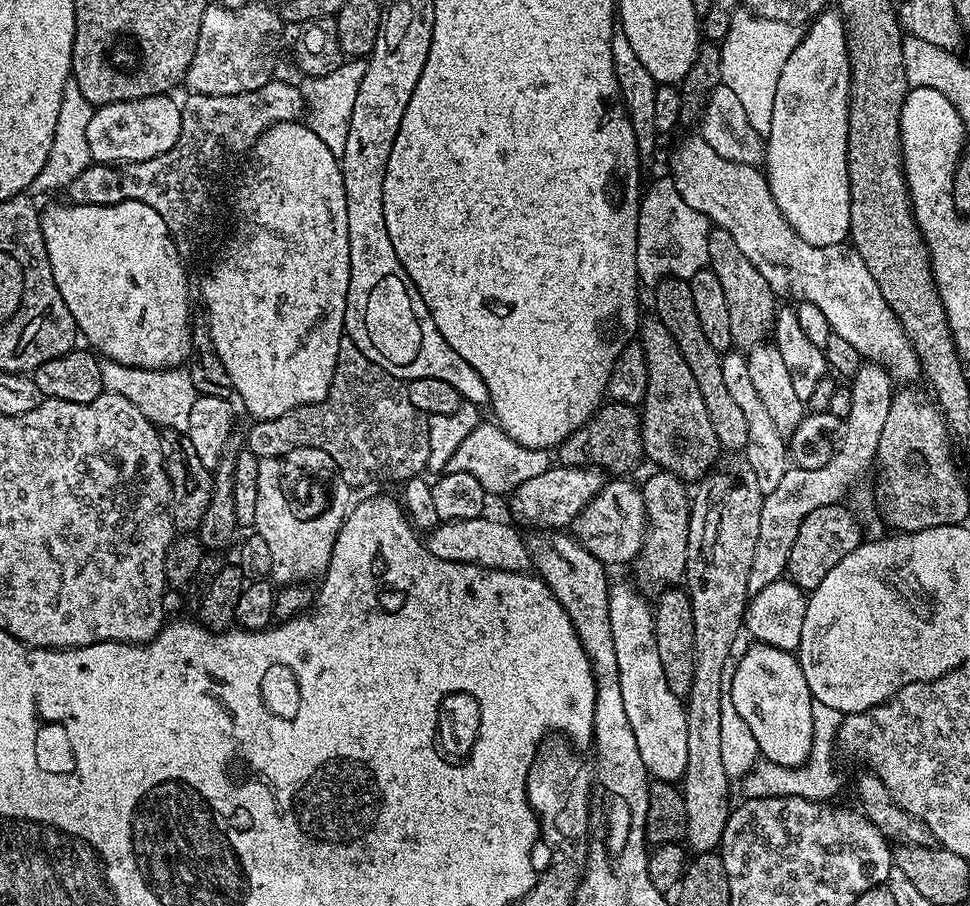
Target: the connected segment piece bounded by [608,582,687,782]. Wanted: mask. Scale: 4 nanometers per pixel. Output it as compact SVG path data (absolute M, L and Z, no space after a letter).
M613 583L608 589L608 606L610 614L610 630L614 634L614 658L618 658L618 686L622 686L622 703L626 705L626 718L630 722L630 727L634 730L634 738L638 742L638 754L642 754L642 762L646 766L649 777L652 780L666 780L669 782L683 781L684 771L686 770L686 704L681 697L670 690L670 685L666 683L666 674L662 671L662 658L658 658L658 642L654 638L654 608L650 603L649 597L641 592L635 583L616 584Z

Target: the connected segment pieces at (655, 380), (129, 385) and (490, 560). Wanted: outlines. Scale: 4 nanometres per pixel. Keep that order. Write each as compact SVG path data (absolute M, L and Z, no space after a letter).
M645 319L640 325L638 342L646 354L646 398L640 413L640 429L644 442L644 454L663 471L673 472L688 482L699 482L713 471L722 455L714 426L710 426L710 414L706 414L706 402L698 391L698 381L690 371L678 342L658 319Z
M100 360L102 370L102 386L105 392L122 394L122 398L134 402L142 414L157 429L169 432L187 433L190 426L190 409L194 407L198 393L194 390L194 382L190 382L190 374L183 367L178 368L135 368L122 366L113 360Z
M487 515L469 520L445 520L426 536L426 547L434 558L459 564L477 564L490 570L522 572L529 567L528 545L508 524L488 520Z

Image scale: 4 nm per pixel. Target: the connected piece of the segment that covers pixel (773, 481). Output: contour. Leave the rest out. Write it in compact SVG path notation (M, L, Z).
M729 350L723 353L722 378L726 381L728 393L734 397L734 402L742 409L742 415L746 418L747 437L742 455L745 460L750 462L754 474L758 474L758 486L767 494L770 490L774 490L774 486L778 486L778 482L782 482L782 474L786 474L790 467L790 448L788 444L787 446L784 445L785 433L780 432L778 426L774 426L769 411L766 410L765 404L762 403L762 398L758 395L758 389L756 389L754 382L750 378L748 357L743 351Z

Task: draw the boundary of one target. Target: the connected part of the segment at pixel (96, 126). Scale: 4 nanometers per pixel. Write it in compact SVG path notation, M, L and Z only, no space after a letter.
M165 94L99 105L86 127L86 141L89 143L91 159L97 164L123 166L166 154L166 150L170 150L170 146L178 142L178 134L182 132L181 105L175 104L172 98Z

